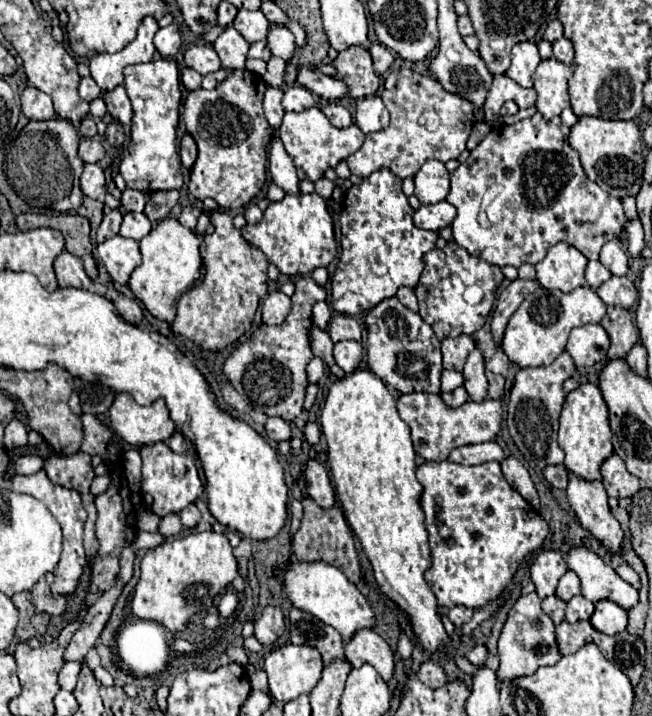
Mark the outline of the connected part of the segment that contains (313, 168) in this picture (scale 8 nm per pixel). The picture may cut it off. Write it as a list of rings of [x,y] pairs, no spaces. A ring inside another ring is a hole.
[[[308,108],[308,110],[298,112],[298,114],[286,112],[282,126],[278,128],[278,134],[280,134],[280,140],[286,148],[286,152],[294,160],[298,178],[310,180],[310,182],[320,180],[328,168],[336,168],[338,162],[346,160],[350,154],[360,150],[364,140],[366,140],[364,132],[356,124],[352,124],[348,128],[332,126],[320,108]]]

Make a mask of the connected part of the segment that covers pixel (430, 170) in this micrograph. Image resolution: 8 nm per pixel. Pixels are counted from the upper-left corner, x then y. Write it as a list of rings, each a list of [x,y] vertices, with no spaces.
[[[426,160],[418,174],[414,176],[416,190],[414,196],[420,204],[436,204],[448,196],[450,190],[450,174],[440,160]]]

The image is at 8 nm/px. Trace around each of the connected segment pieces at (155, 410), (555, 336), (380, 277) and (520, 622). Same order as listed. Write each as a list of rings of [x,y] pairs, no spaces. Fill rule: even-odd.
[[[118,394],[110,406],[108,418],[112,432],[134,448],[164,442],[176,430],[162,398],[149,406],[140,406],[130,394]]]
[[[588,286],[576,288],[570,294],[564,294],[560,290],[538,288],[512,314],[512,318],[506,326],[506,332],[504,332],[502,350],[520,368],[548,366],[556,360],[556,356],[560,356],[564,352],[566,340],[568,340],[568,334],[572,328],[584,326],[584,324],[598,324],[604,318],[604,312],[606,312],[604,302]]]
[[[382,168],[368,178],[364,178],[358,186],[352,186],[344,196],[344,212],[340,216],[342,224],[342,254],[338,258],[336,272],[332,276],[332,298],[330,304],[340,314],[362,314],[372,310],[376,304],[380,304],[384,298],[396,296],[396,290],[400,286],[414,288],[418,284],[418,278],[424,270],[422,256],[434,248],[438,234],[430,230],[420,230],[412,224],[412,208],[408,204],[408,198],[402,192],[402,178],[398,178],[392,170]],[[376,268],[382,268],[382,272],[376,274]]]
[[[536,592],[520,596],[512,606],[512,610],[508,612],[508,620],[498,638],[498,658],[500,658],[498,684],[512,682],[520,676],[530,676],[540,666],[554,666],[560,662],[562,654],[558,650],[554,622],[540,608],[540,598]]]

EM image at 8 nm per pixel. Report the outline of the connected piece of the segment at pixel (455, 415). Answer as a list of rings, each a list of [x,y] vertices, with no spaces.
[[[412,392],[412,394],[402,394],[398,398],[398,412],[400,412],[400,418],[408,422],[408,426],[412,426],[414,450],[422,458],[432,462],[446,460],[452,448],[494,440],[502,424],[500,400],[484,400],[484,402],[468,400],[460,408],[446,408],[446,404],[440,400],[438,394],[432,396],[424,392]]]

